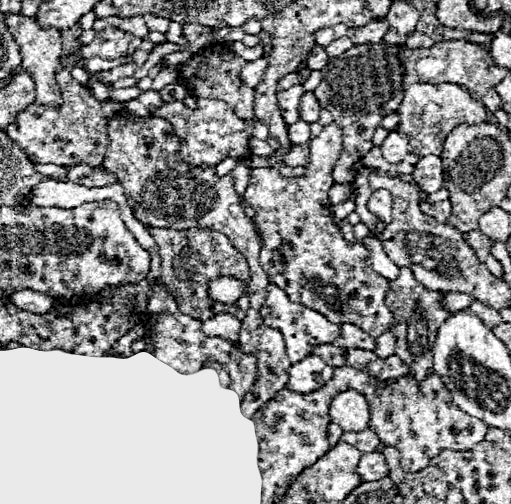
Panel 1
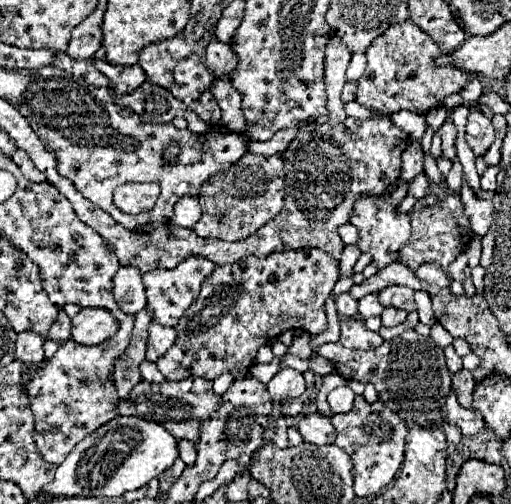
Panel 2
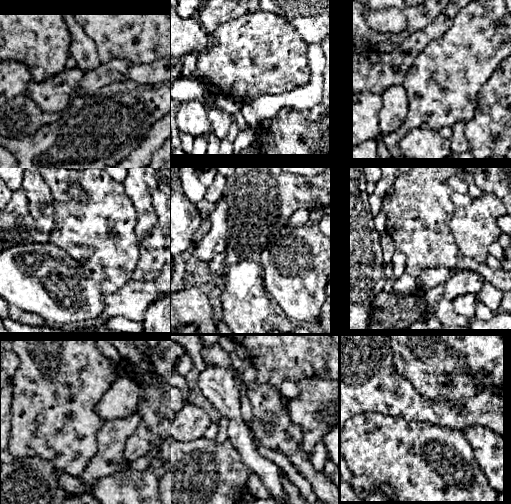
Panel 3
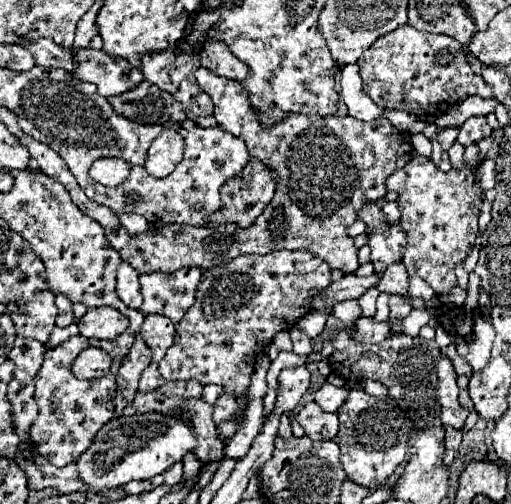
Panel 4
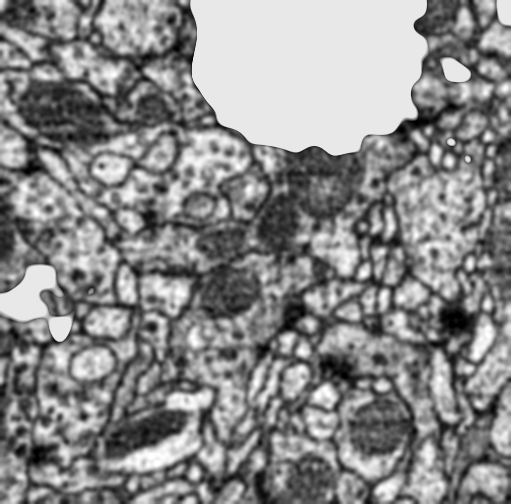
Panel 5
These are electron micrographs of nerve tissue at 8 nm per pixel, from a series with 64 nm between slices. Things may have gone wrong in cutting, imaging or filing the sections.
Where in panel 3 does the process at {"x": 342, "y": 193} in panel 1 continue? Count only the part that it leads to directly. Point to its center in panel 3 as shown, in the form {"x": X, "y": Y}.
{"x": 214, "y": 356}

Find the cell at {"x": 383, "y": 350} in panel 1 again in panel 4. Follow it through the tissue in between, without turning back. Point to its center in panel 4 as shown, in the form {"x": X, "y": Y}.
{"x": 150, "y": 380}

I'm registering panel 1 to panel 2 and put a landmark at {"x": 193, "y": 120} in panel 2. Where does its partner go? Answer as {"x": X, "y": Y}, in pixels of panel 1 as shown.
{"x": 131, "y": 329}

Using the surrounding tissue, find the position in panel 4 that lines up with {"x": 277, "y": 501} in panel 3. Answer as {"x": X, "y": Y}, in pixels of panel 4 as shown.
{"x": 229, "y": 502}

